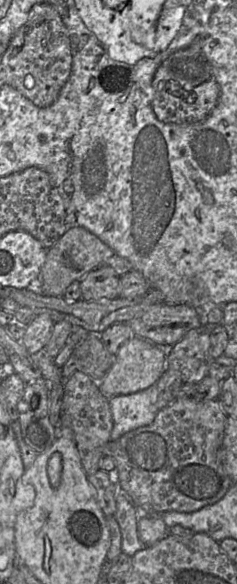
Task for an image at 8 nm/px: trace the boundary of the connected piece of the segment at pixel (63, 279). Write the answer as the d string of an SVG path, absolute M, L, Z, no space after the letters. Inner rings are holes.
M80 226L69 227L59 240L47 249L38 280L28 288L46 296L63 297L73 281L80 281L88 272L103 265L113 254L115 252L95 234Z

